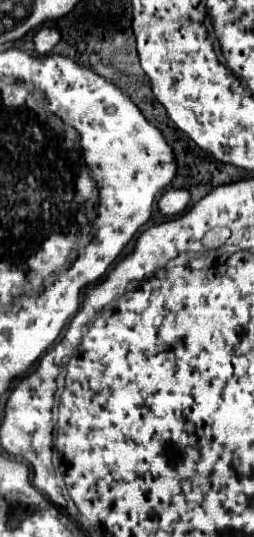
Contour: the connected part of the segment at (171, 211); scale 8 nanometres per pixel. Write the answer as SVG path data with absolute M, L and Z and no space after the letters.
M167 190L159 198L159 210L161 210L161 214L175 216L175 214L181 214L187 208L189 200L191 200L191 196L189 196L187 190Z

